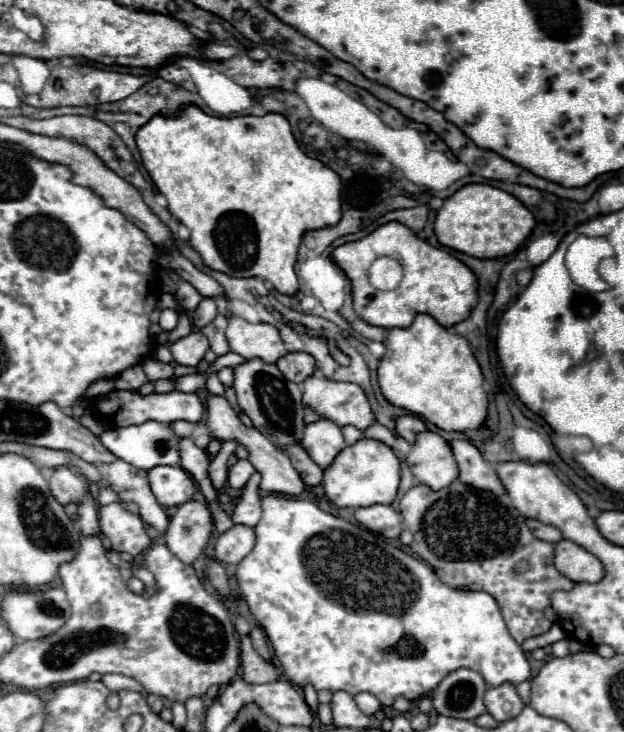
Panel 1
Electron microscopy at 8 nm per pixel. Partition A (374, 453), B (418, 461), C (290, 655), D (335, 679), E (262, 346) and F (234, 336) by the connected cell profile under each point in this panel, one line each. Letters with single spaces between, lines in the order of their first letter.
A
B
C D
E F

